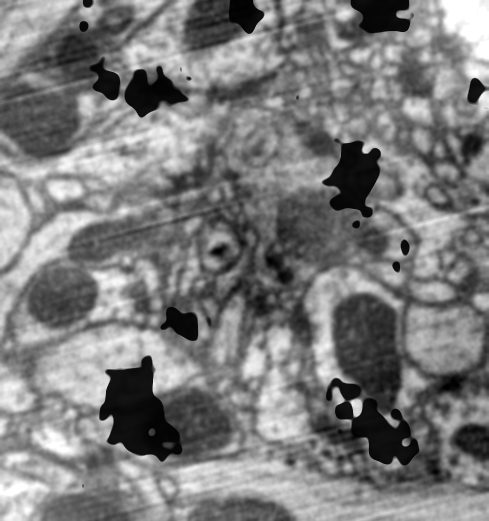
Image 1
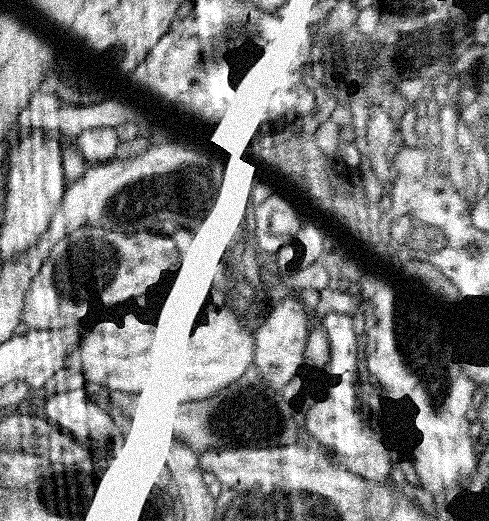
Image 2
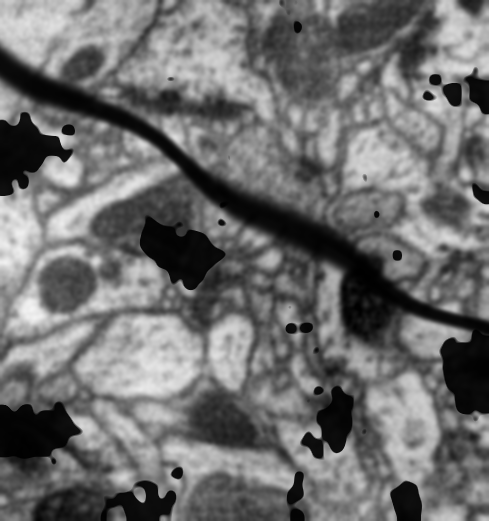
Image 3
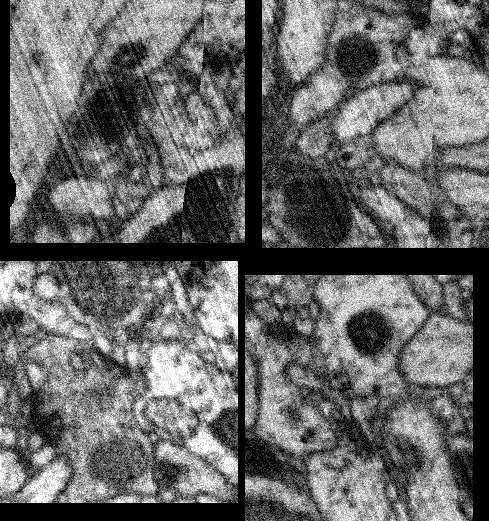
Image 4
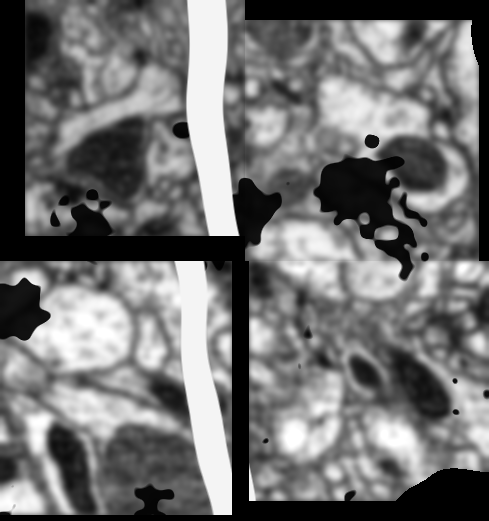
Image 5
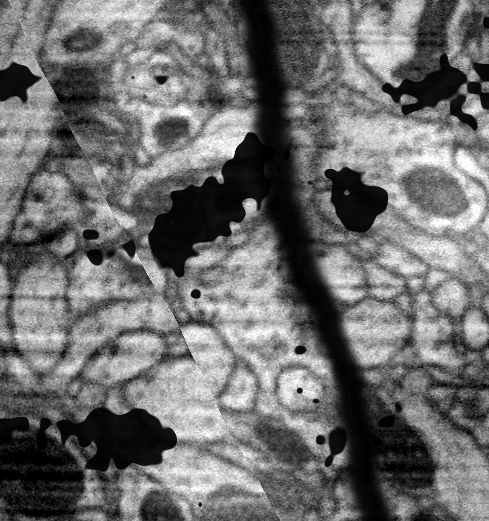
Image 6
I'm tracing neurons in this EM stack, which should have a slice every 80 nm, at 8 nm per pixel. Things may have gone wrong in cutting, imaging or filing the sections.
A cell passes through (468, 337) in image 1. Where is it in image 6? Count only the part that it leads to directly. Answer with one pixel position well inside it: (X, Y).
(371, 334)

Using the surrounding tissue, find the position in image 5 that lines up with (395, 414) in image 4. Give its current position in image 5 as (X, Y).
(353, 328)

